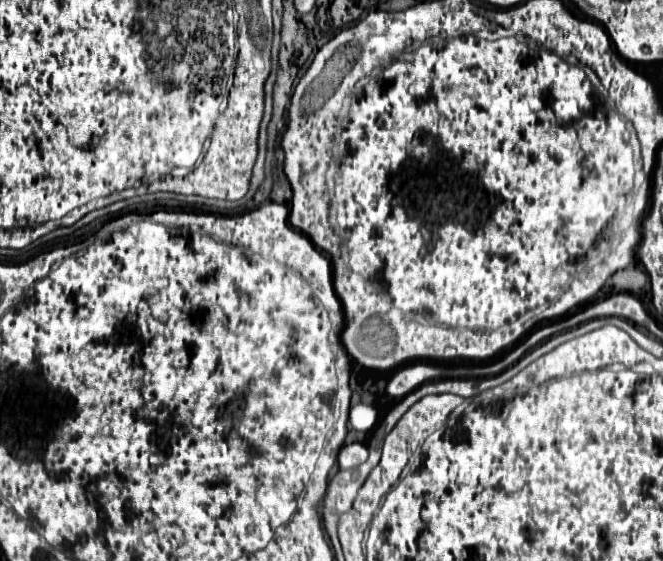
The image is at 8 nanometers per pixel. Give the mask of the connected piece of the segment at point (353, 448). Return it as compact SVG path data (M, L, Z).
M347 444L339 452L339 468L355 468L367 460L367 448L363 444Z

